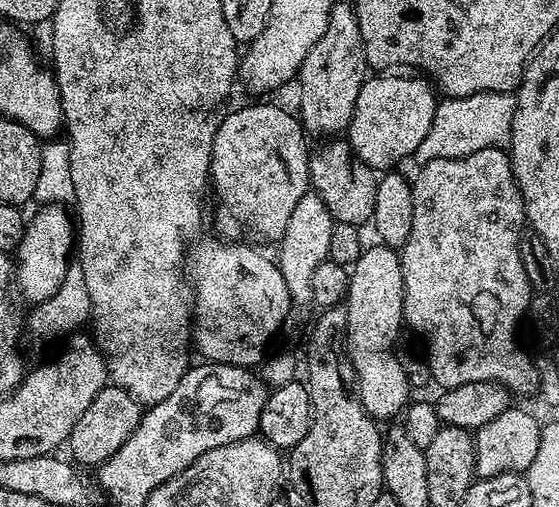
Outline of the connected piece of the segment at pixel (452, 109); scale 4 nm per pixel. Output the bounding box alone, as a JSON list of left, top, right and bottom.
[413,92,515,164]

